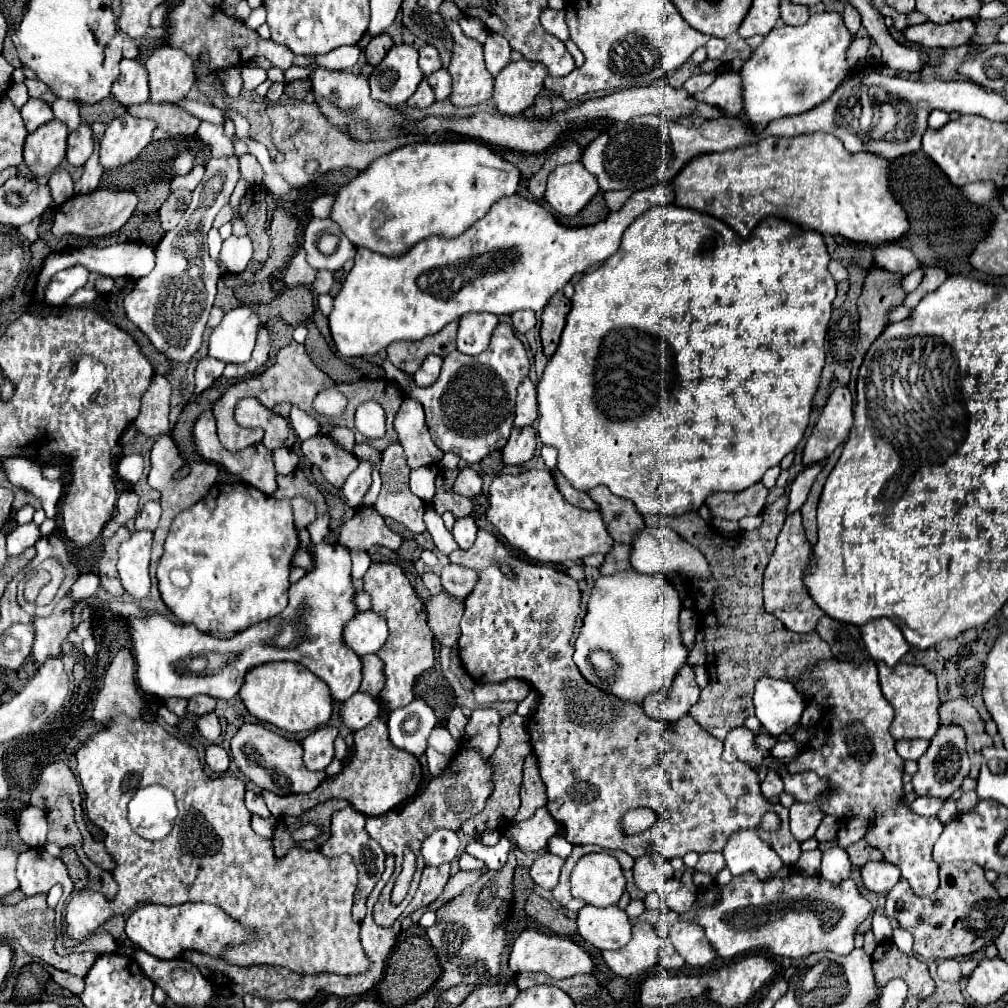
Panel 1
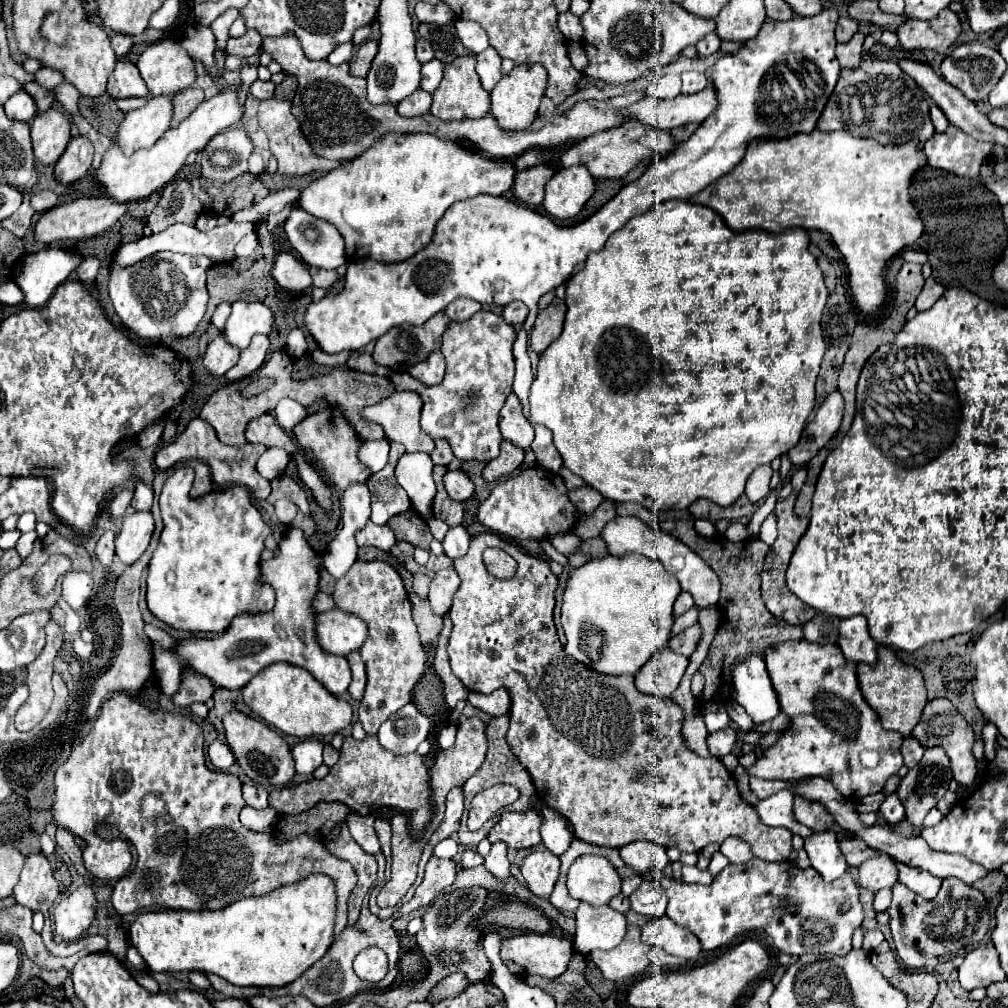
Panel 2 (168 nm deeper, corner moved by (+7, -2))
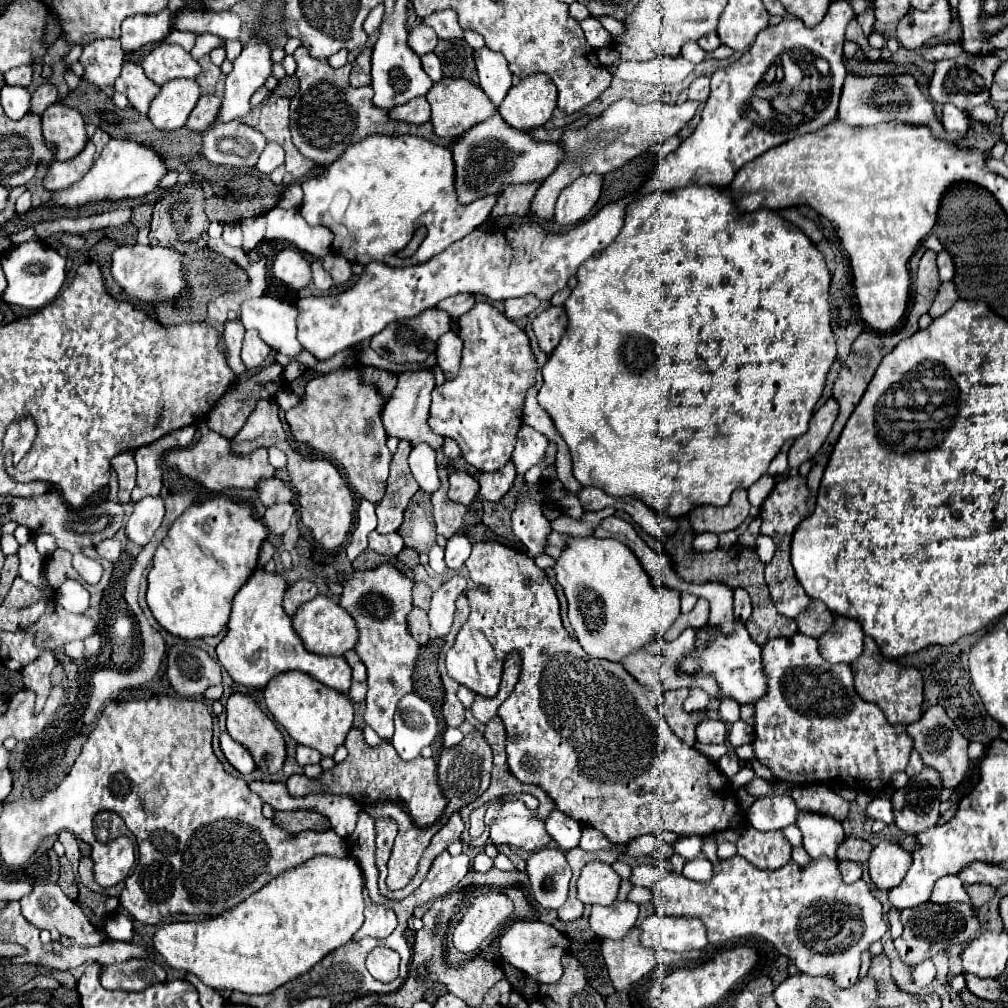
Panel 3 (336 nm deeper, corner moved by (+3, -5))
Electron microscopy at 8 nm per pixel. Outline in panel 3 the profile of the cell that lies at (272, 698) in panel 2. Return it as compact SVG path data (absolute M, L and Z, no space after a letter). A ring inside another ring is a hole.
M289 671L271 679L265 687L265 703L275 721L281 723L299 745L309 745L323 757L331 757L335 749L345 743L345 737L353 727L355 711L351 701L343 693L333 691L311 675L299 671Z

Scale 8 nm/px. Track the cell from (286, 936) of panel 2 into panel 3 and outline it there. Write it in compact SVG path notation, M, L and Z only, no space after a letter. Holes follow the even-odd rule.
M315 855L309 863L301 863L275 879L231 911L209 921L169 923L159 927L153 937L155 949L173 969L195 973L205 985L217 991L241 991L247 995L263 995L281 987L289 979L307 973L327 953L349 943L363 925L363 871L353 855L331 857Z

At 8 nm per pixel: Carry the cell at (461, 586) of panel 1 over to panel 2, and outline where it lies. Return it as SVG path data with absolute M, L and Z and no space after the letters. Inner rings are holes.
M453 568L441 570L435 574L435 578L431 582L431 590L429 590L429 602L431 602L431 608L435 614L443 616L449 612L453 594L457 592L459 584L461 584L461 578Z

